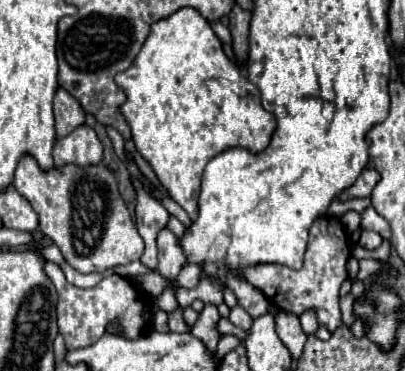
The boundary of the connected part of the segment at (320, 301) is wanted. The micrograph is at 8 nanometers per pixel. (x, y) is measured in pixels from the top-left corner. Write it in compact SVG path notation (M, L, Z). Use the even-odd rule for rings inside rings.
M321 216L313 222L305 252L305 262L299 270L291 270L283 264L263 264L263 266L247 266L243 270L243 278L261 290L279 310L301 316L307 310L315 310L317 320L329 332L335 332L341 326L341 310L339 310L339 288L349 278L347 260L351 258L349 236L345 226L335 216Z

